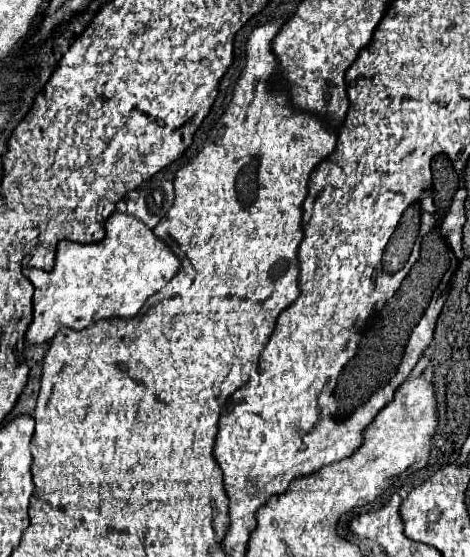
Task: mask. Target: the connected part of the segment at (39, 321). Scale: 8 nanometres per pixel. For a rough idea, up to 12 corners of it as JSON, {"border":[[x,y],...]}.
{"border":[[112,213],[100,243],[60,241],[34,283],[30,343],[134,317],[180,269]]}

